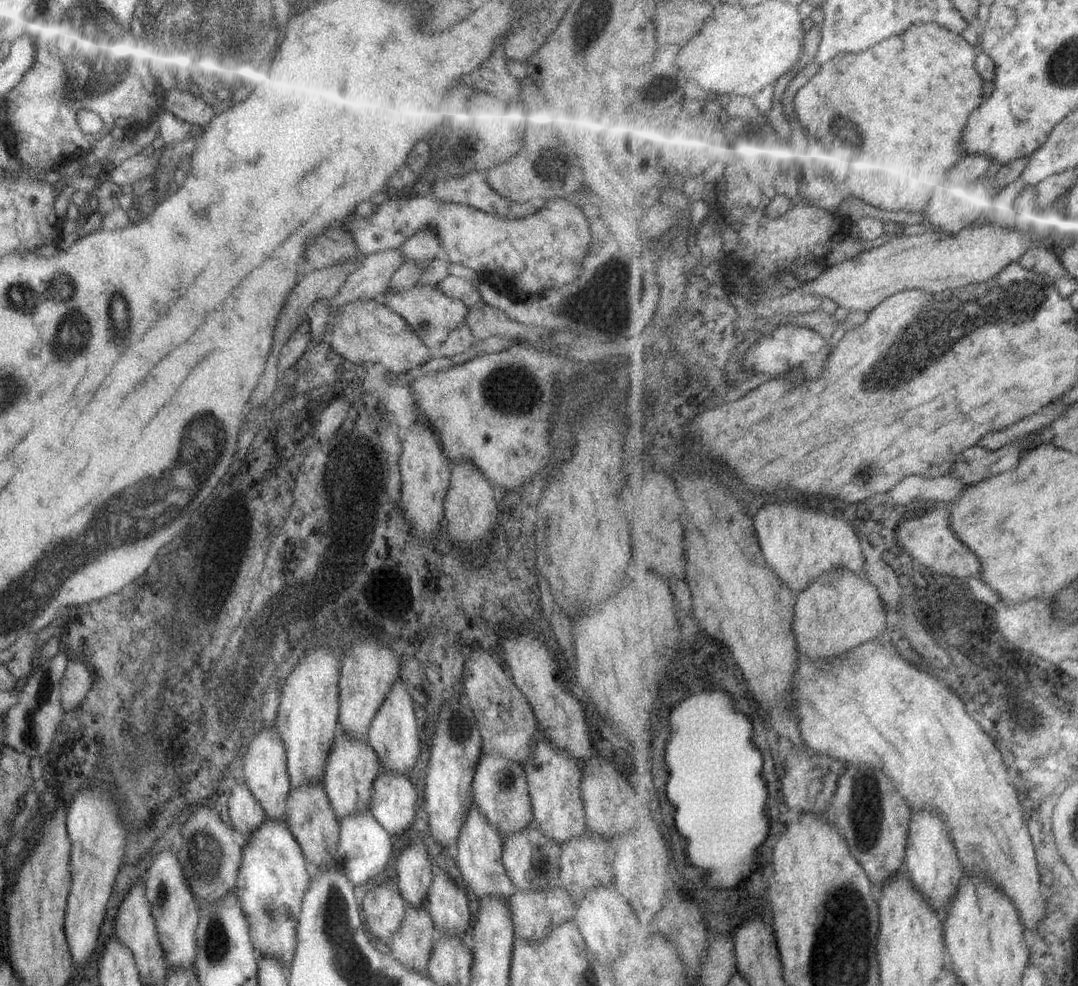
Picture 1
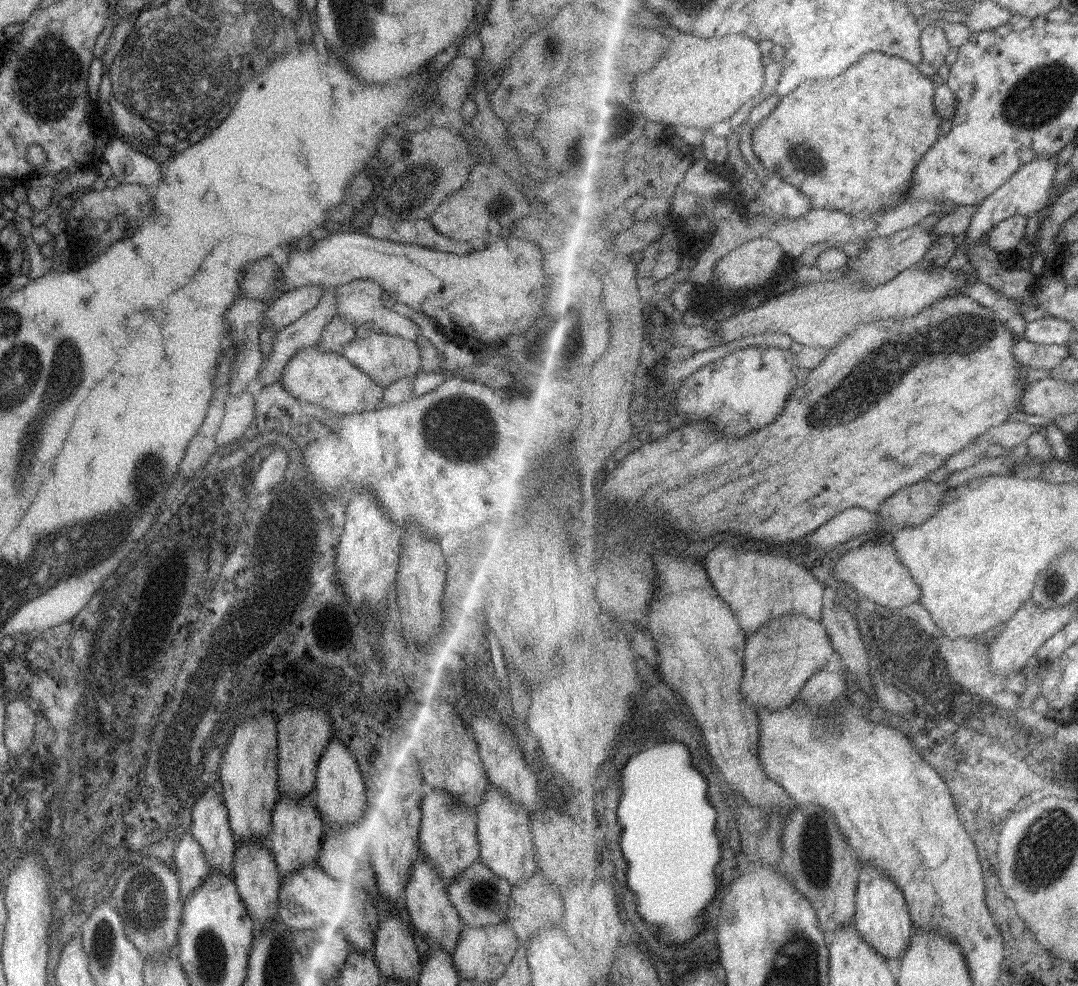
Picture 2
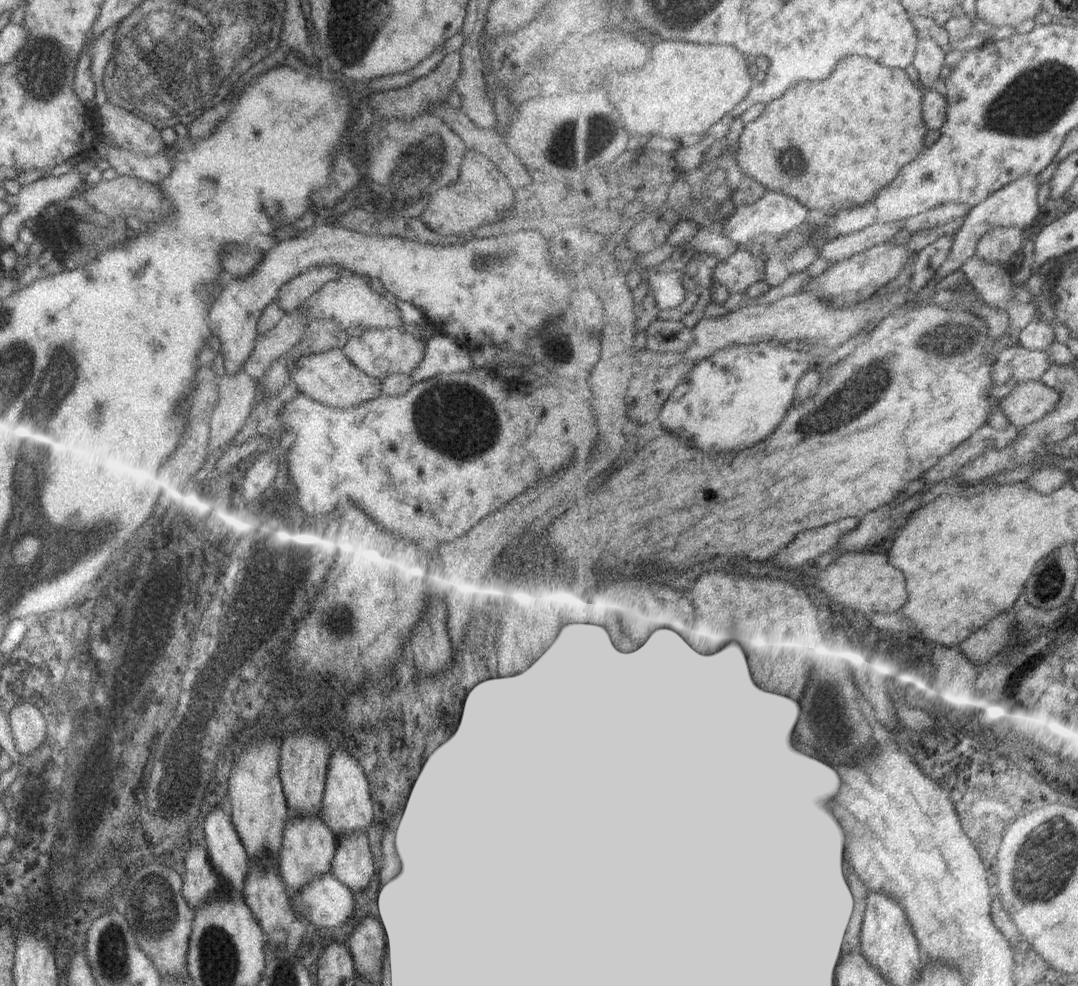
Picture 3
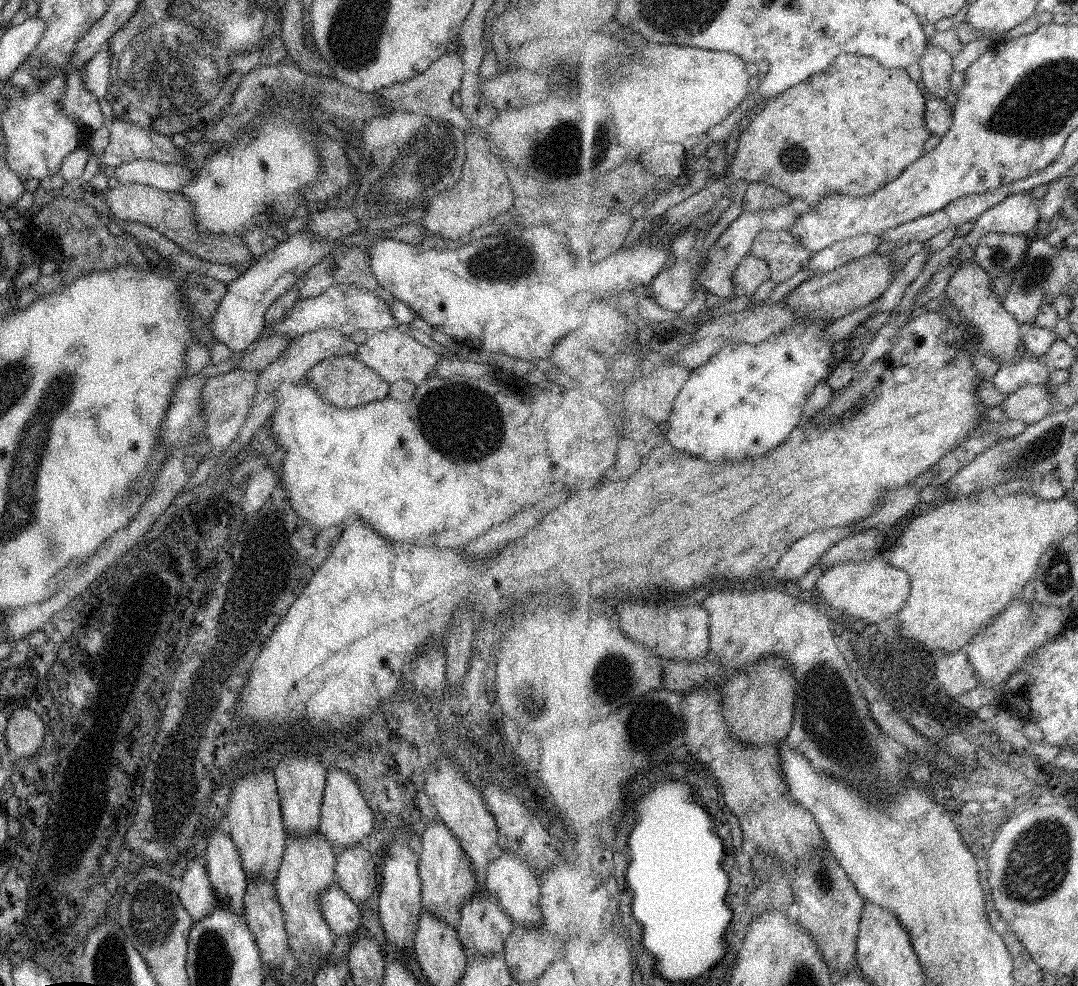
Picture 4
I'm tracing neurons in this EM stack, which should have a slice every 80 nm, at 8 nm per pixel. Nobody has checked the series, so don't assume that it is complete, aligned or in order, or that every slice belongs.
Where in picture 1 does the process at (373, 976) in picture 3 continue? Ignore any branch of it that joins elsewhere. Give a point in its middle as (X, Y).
(414, 871)

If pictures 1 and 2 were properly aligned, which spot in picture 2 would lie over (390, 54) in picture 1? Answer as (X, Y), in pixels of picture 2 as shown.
(352, 93)

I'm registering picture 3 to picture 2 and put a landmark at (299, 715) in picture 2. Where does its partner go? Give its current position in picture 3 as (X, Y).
(306, 710)

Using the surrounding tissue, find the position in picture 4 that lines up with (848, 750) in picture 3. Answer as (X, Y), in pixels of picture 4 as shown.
(843, 748)

